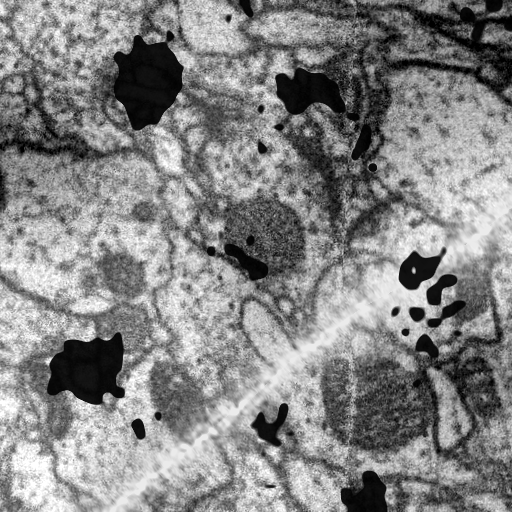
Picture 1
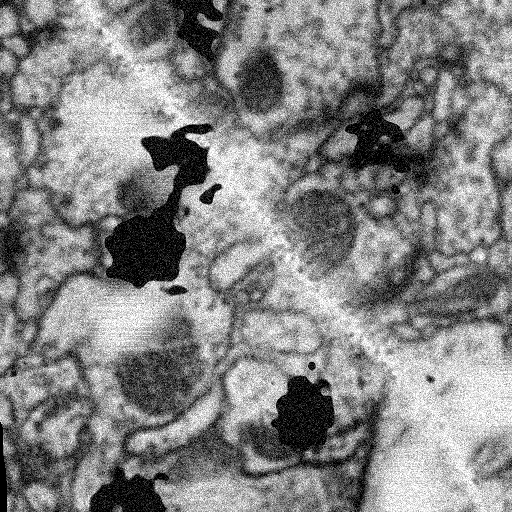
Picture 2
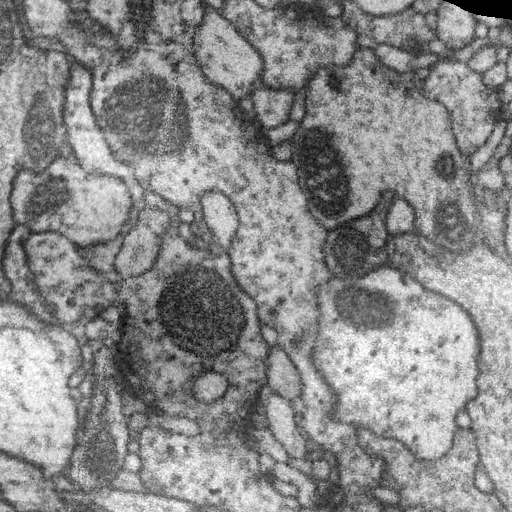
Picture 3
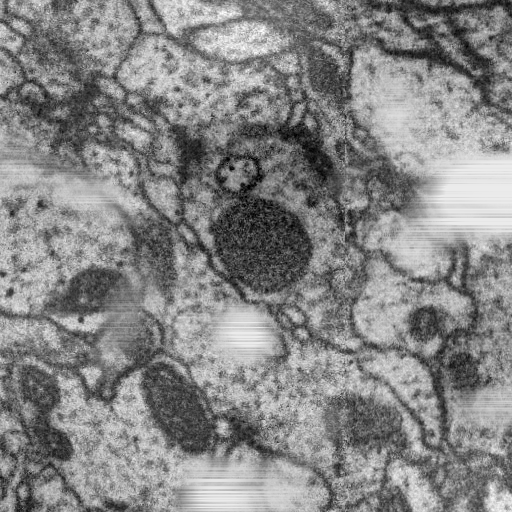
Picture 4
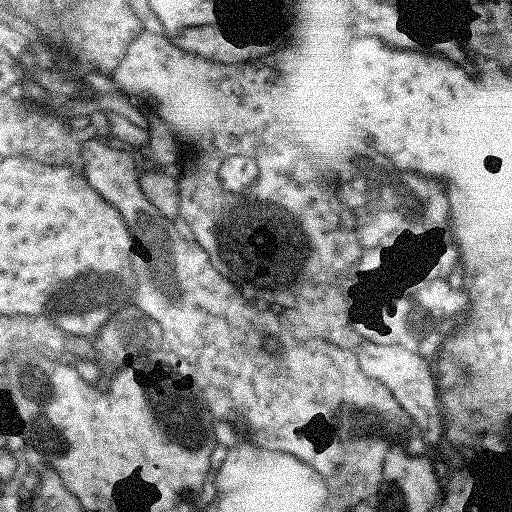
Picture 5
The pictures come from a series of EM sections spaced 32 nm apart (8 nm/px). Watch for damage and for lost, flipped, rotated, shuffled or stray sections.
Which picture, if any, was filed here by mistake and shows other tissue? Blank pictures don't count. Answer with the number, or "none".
none

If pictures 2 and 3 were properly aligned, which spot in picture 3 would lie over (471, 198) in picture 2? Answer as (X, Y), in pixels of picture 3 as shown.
(189, 472)

